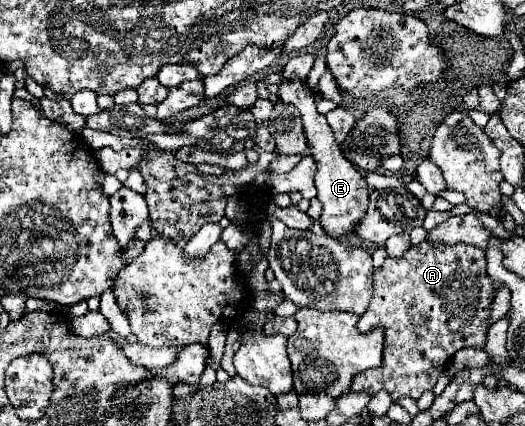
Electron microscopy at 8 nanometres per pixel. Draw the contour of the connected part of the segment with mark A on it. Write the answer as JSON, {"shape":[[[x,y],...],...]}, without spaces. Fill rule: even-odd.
{"shape":[[[411,245],[401,257],[387,257],[383,265],[375,271],[375,293],[367,313],[361,315],[357,327],[359,331],[371,331],[373,327],[385,329],[385,351],[383,365],[379,369],[367,369],[359,373],[351,385],[351,391],[367,391],[369,395],[385,389],[395,401],[403,395],[419,399],[425,391],[433,391],[437,377],[447,369],[453,355],[463,347],[483,349],[487,341],[487,319],[491,313],[491,303],[495,297],[493,281],[485,271],[487,259],[481,249],[473,245]]]}

